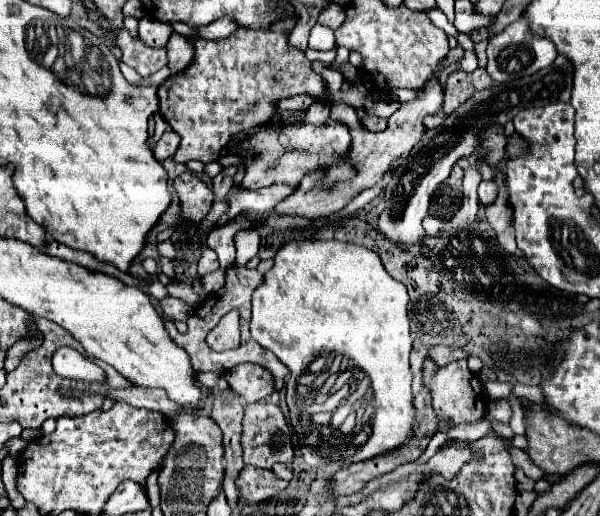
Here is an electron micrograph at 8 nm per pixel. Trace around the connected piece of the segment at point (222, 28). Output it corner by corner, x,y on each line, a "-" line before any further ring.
220,17
220,19
212,21
210,25
196,27
196,29
198,29
200,37
204,37
204,39
222,39
222,37
228,37
236,27
238,27
236,19
232,19
232,17

